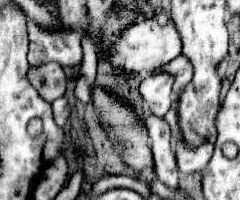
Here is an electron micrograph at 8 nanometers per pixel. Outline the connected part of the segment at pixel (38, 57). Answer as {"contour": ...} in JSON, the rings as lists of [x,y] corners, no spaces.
{"contour":[[[27,23],[29,31],[29,63],[31,67],[39,67],[41,63],[55,61],[61,67],[71,67],[81,63],[81,37],[75,31],[63,29],[61,33],[47,33],[35,27],[35,23]]]}

